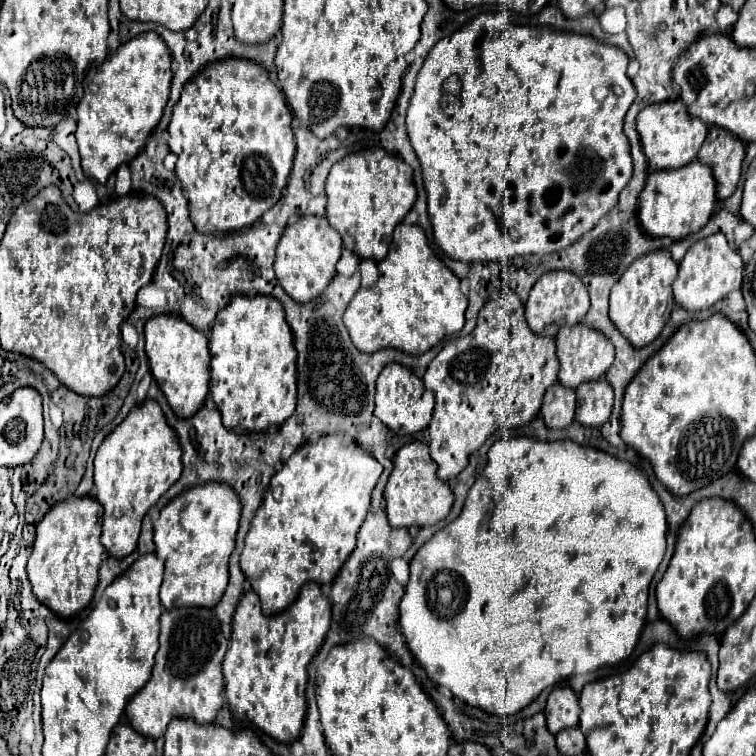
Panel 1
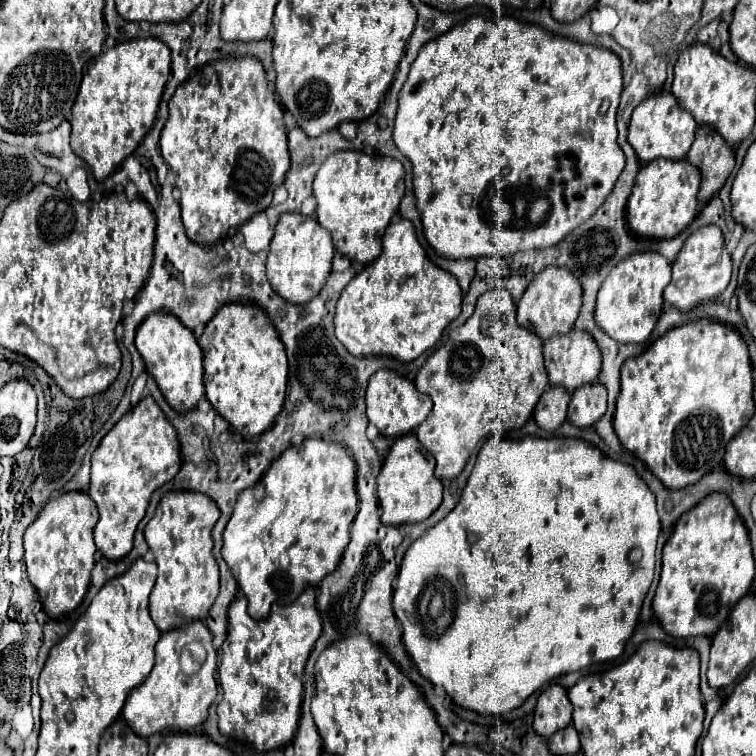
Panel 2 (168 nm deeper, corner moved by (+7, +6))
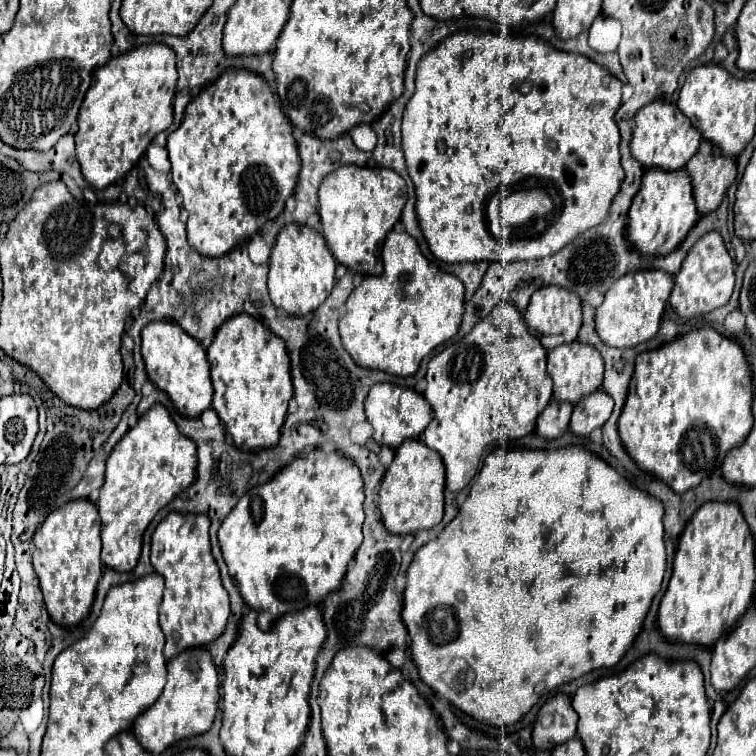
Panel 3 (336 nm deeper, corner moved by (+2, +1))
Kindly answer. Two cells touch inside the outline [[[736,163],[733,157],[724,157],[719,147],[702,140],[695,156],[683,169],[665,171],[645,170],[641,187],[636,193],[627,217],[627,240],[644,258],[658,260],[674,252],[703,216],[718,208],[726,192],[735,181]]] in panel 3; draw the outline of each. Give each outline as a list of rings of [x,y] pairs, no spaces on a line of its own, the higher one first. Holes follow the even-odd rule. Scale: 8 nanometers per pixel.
[[[702,140],[695,156],[688,160],[684,170],[692,184],[694,201],[701,217],[718,208],[726,192],[735,181],[736,163],[733,157],[724,157],[719,147]]]
[[[650,168],[645,170],[641,187],[630,204],[627,217],[627,240],[644,258],[659,260],[674,252],[692,230],[692,226],[701,219],[694,201],[690,177],[684,168],[677,171]]]

